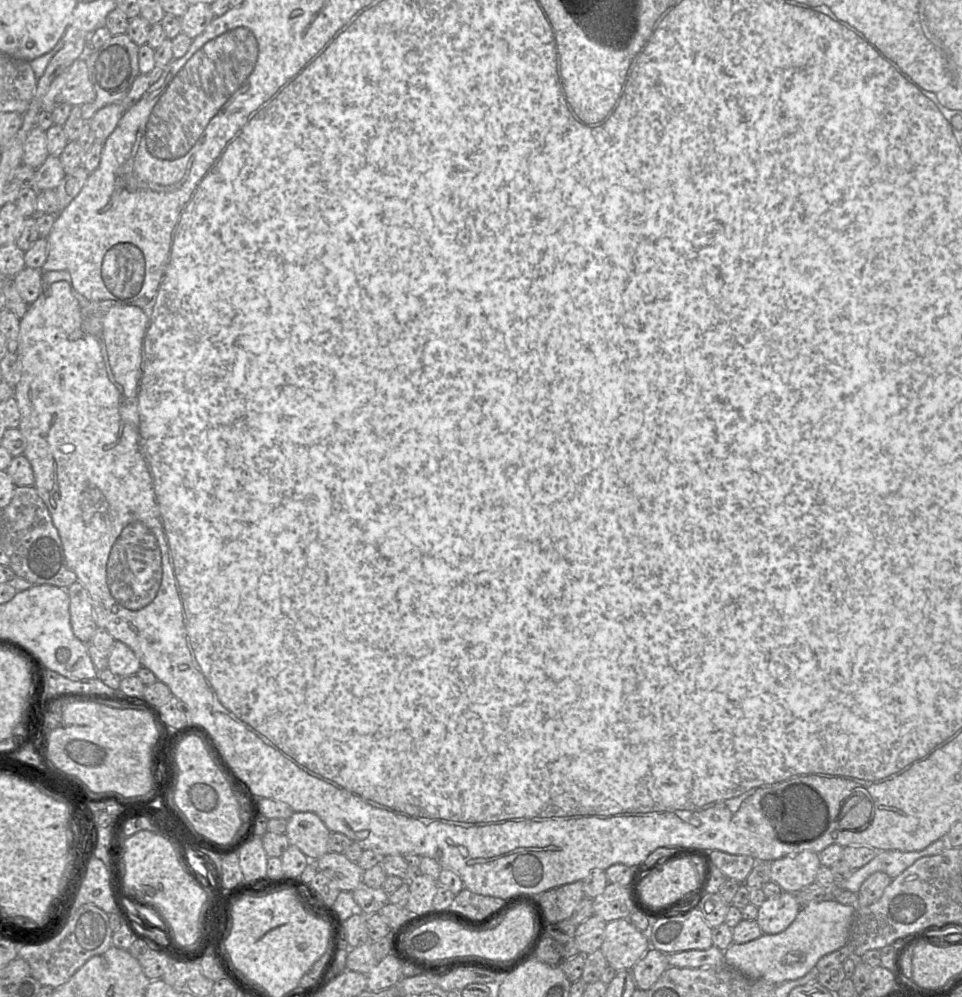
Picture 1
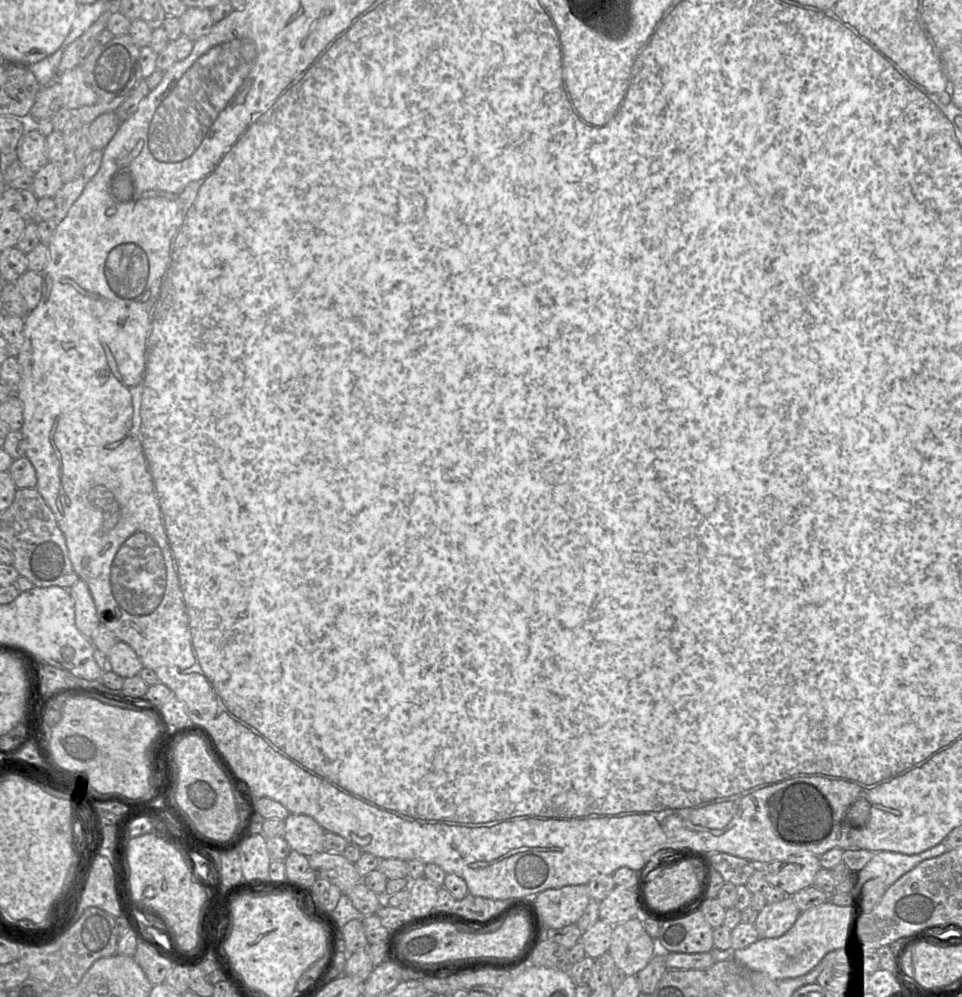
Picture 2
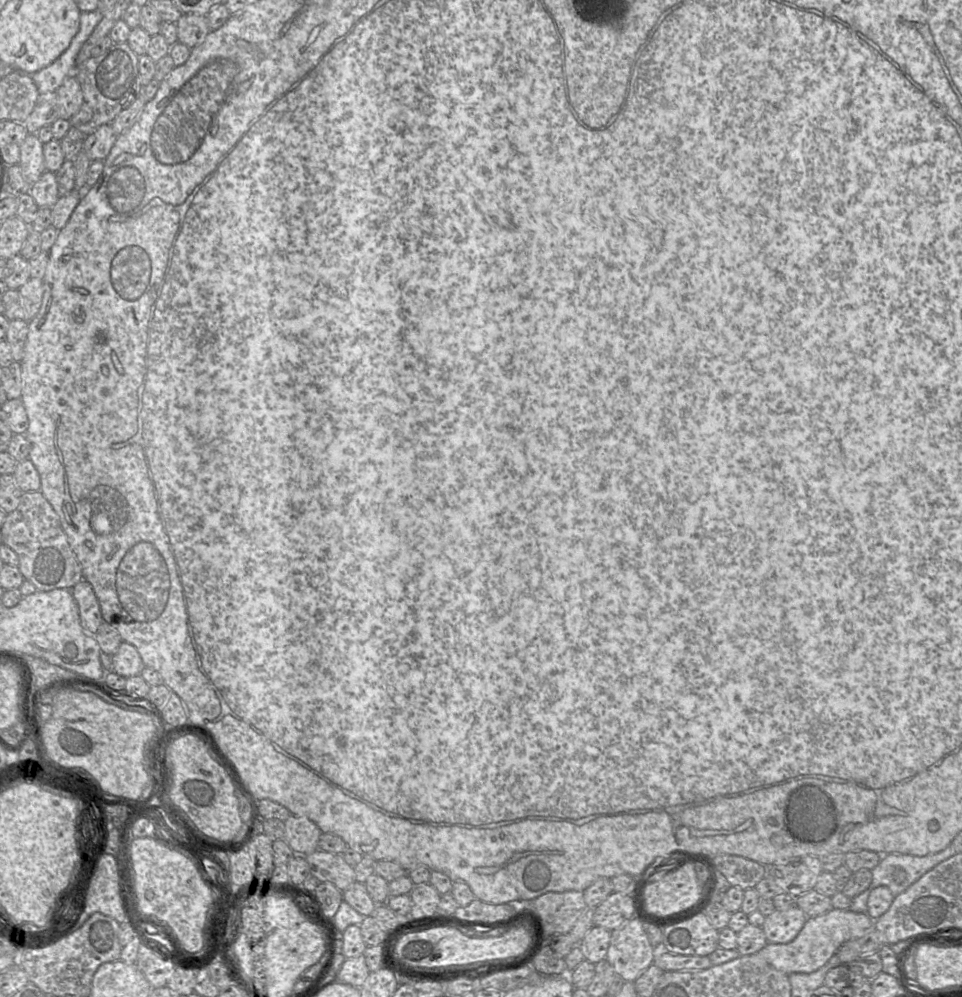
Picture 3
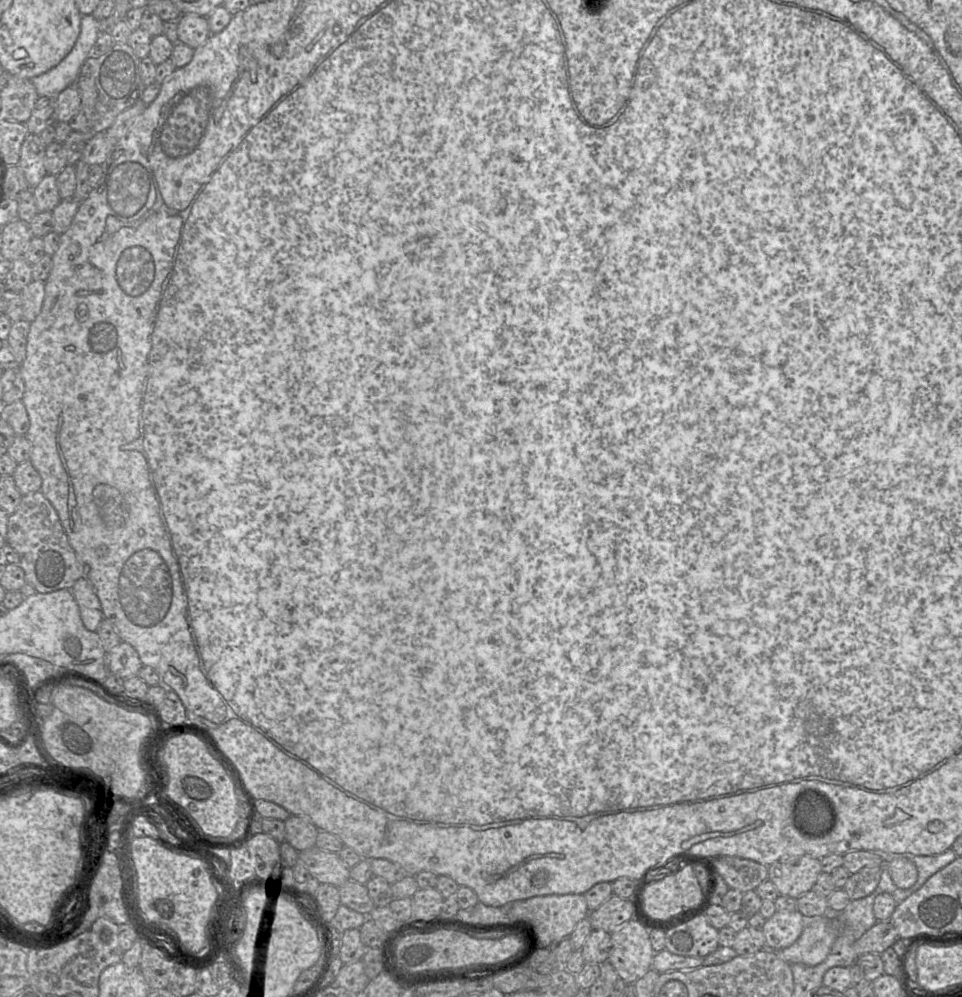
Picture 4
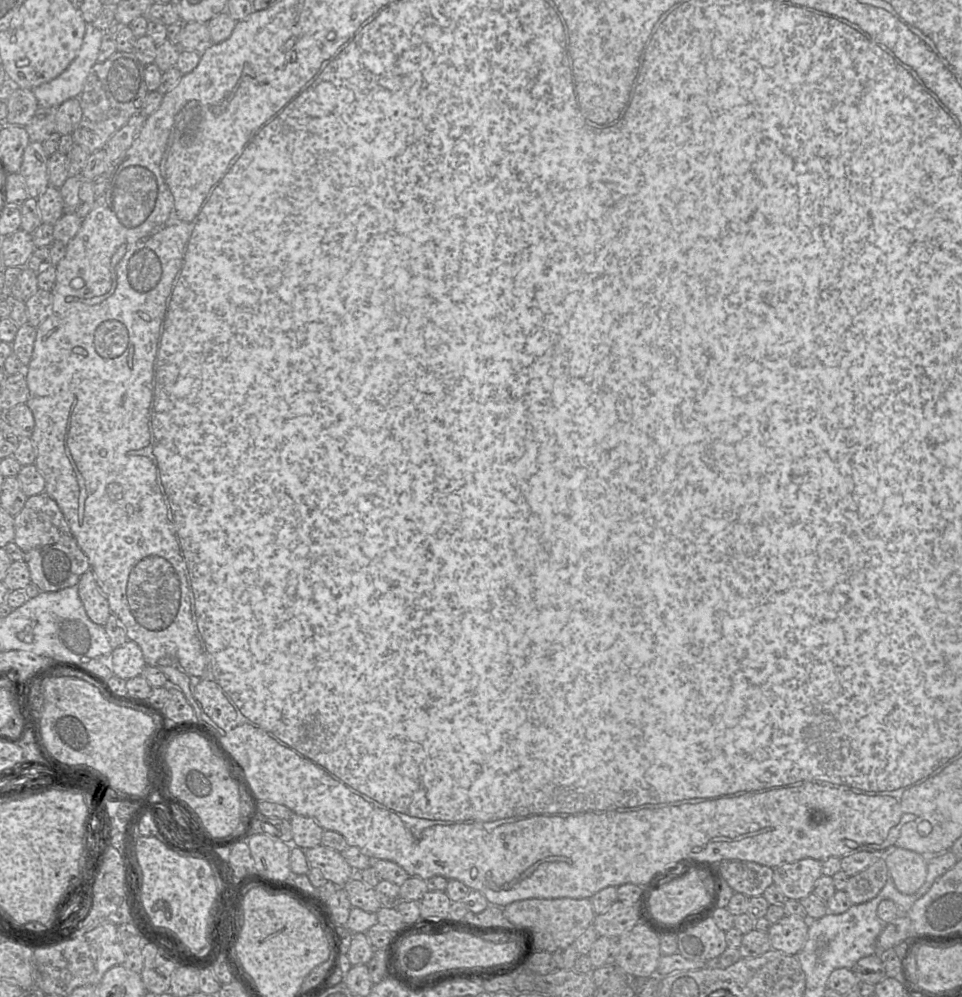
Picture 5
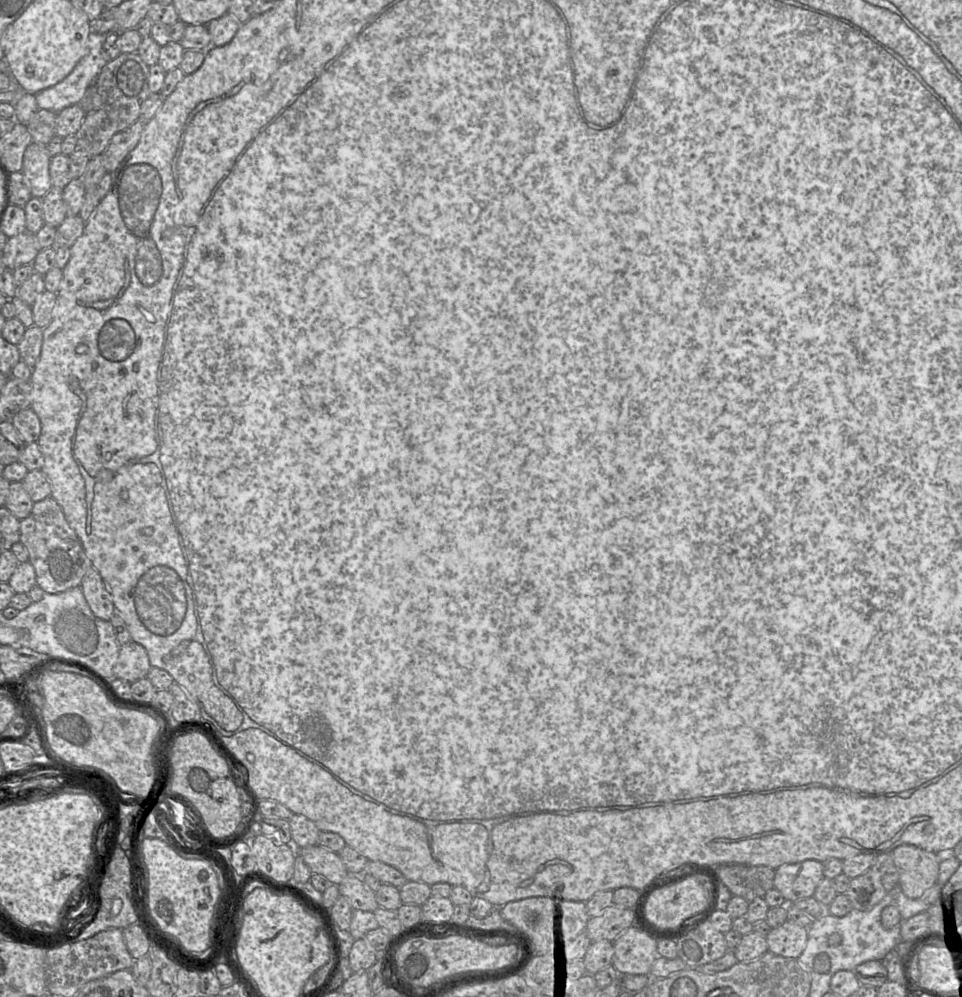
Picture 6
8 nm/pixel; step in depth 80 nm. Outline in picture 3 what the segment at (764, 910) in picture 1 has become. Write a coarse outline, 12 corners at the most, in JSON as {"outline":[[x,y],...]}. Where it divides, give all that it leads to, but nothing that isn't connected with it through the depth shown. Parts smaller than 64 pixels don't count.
{"outline":[[797,905],[775,908],[761,928],[767,943],[795,938],[807,916]]}

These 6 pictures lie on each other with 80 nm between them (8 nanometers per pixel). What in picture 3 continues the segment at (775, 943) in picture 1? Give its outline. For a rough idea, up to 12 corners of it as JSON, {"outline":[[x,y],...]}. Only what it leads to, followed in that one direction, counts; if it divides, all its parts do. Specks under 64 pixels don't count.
{"outline":[[867,912],[807,917],[793,940],[758,953],[787,975],[811,973],[873,930]]}

